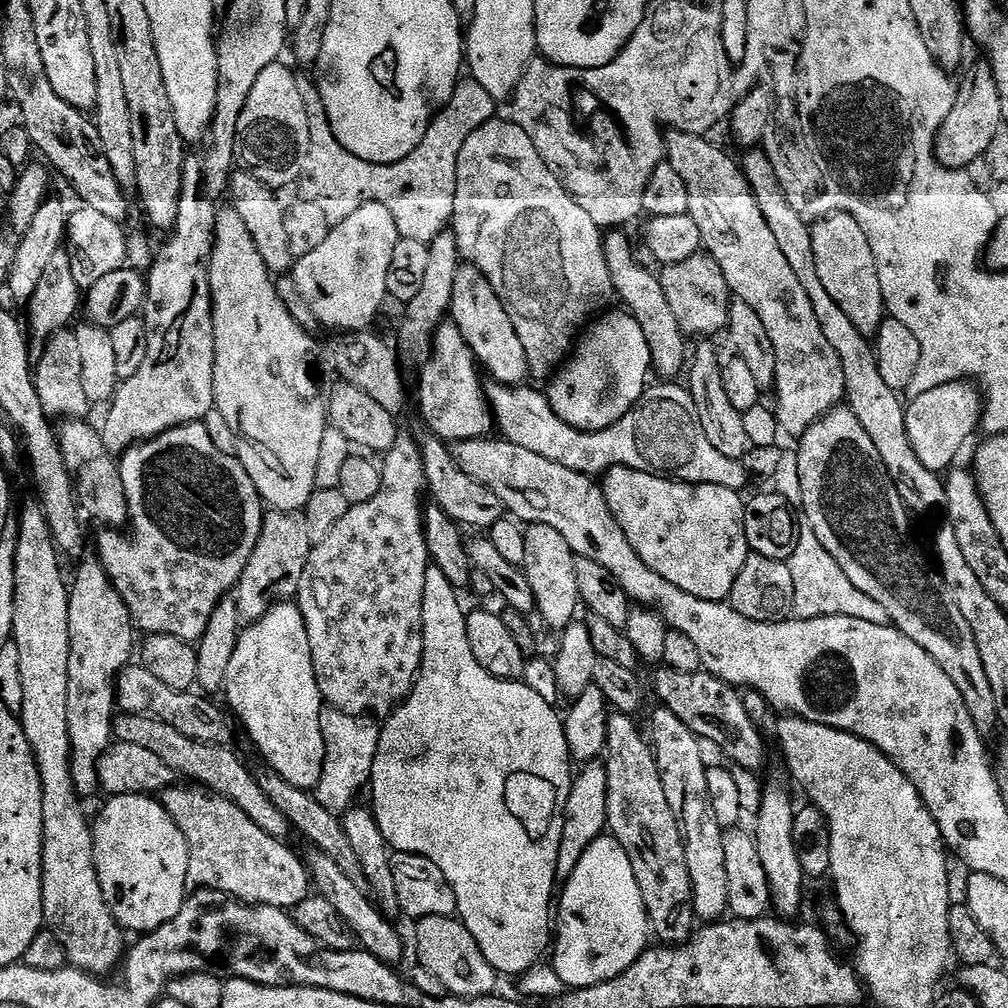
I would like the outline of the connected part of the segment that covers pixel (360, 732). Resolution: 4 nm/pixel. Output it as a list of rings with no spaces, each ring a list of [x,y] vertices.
[[[335,710],[321,711],[318,717],[318,736],[322,741],[322,763],[314,787],[314,799],[323,811],[340,814],[353,803],[356,791],[369,783],[372,759],[380,741],[380,728],[363,719],[342,715]]]

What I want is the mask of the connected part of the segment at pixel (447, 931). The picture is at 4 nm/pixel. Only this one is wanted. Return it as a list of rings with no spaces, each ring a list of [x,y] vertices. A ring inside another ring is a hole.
[[[424,916],[415,921],[412,928],[412,952],[416,955],[415,963],[424,968],[430,975],[438,978],[442,982],[445,993],[449,996],[462,996],[465,998],[475,998],[477,996],[487,996],[494,993],[497,981],[488,980],[490,969],[483,960],[479,959],[474,951],[474,945],[467,932],[464,931],[464,925],[459,919],[449,918],[448,916]]]

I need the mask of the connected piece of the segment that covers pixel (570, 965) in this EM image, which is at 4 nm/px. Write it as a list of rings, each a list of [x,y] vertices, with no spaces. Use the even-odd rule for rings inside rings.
[[[601,834],[593,840],[591,846],[587,848],[583,854],[578,858],[578,862],[573,868],[573,872],[569,874],[567,879],[563,881],[564,893],[559,893],[558,902],[560,898],[560,909],[555,909],[554,912],[554,932],[556,928],[556,945],[552,948],[552,961],[550,967],[553,972],[558,974],[558,978],[569,989],[575,990],[577,988],[589,988],[595,984],[601,984],[607,980],[613,980],[618,974],[622,973],[636,960],[637,956],[642,955],[650,944],[650,929],[644,914],[644,907],[642,906],[641,894],[637,888],[637,882],[634,878],[634,870],[629,866],[629,859],[626,858],[623,851],[620,849],[618,841],[612,839],[611,835]]]

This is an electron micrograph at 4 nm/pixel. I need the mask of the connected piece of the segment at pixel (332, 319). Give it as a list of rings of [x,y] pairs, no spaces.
[[[364,204],[354,214],[339,221],[329,231],[328,236],[315,250],[310,250],[301,260],[295,261],[292,268],[292,288],[300,295],[308,312],[332,334],[356,334],[376,316],[380,299],[385,299],[384,275],[388,269],[388,259],[392,257],[392,245],[398,239],[396,223],[390,213],[380,204]]]

